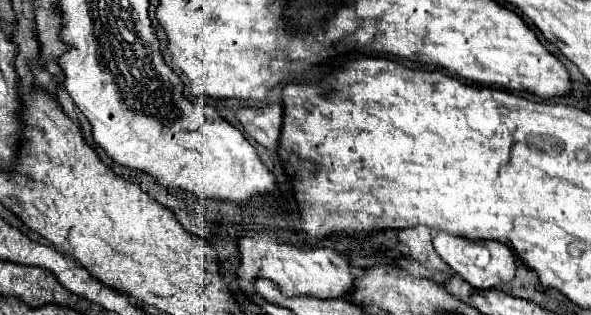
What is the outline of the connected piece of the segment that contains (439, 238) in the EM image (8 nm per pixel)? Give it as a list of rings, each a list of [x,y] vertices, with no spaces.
[[[441,231],[433,237],[433,247],[439,257],[475,289],[501,287],[503,283],[509,283],[515,277],[515,253],[499,241],[469,241]]]

